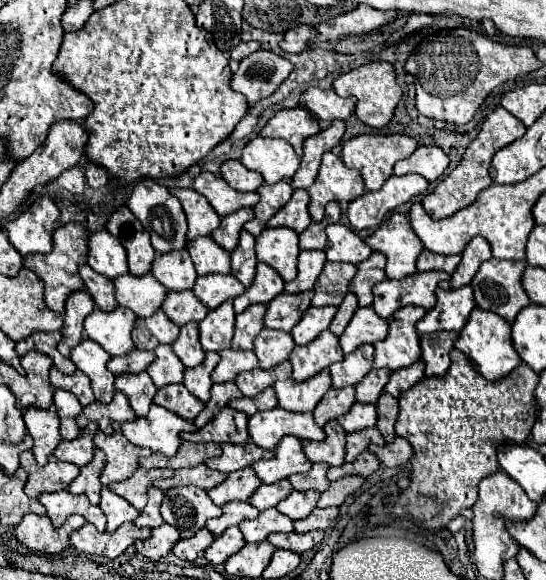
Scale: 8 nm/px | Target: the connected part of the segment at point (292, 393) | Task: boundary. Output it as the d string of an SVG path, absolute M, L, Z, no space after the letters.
M321 371L319 375L307 379L307 381L277 381L273 385L277 399L279 399L279 407L287 409L287 411L299 411L299 413L307 413L313 411L317 407L317 403L323 399L323 395L331 389L331 377L329 371Z

